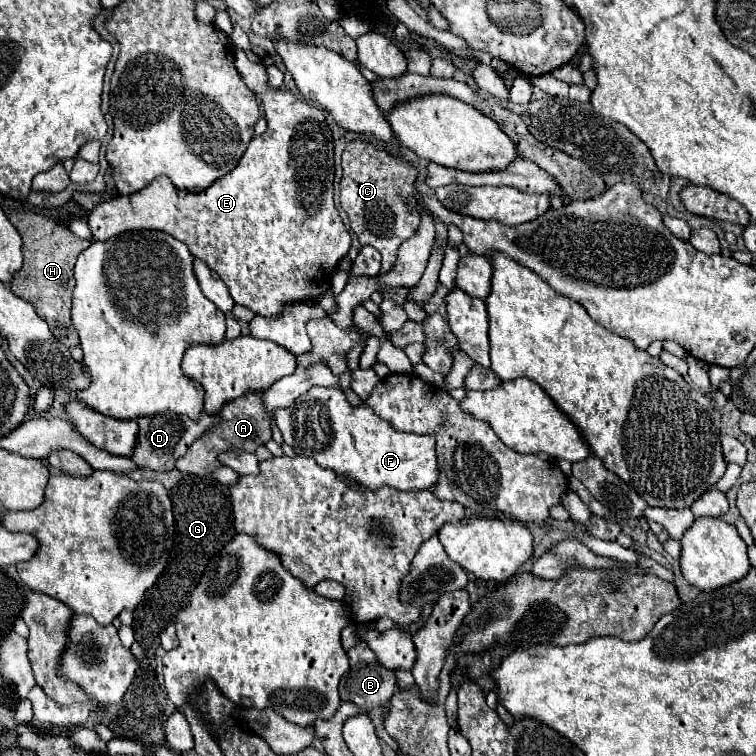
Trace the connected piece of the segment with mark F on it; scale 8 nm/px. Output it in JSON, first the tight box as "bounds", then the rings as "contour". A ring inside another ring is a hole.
{"bounds":[275,387,439,491],"contour":[[[337,387],[309,389],[295,405],[279,409],[275,419],[283,433],[283,441],[291,445],[297,455],[313,457],[321,467],[337,475],[347,475],[371,491],[383,485],[401,491],[429,489],[439,481],[433,437],[391,429],[387,421],[377,417],[365,403],[351,407],[345,393]]]}

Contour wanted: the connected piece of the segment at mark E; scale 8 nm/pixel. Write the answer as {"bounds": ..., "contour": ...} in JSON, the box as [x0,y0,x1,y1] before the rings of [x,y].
{"bounds":[89,49,351,317],"contour":[[[237,49],[235,57],[237,71],[243,81],[263,101],[267,119],[267,131],[249,141],[249,147],[239,159],[235,171],[219,177],[203,193],[175,189],[167,177],[157,177],[143,191],[127,197],[117,195],[97,205],[89,215],[89,227],[93,223],[95,241],[105,241],[119,233],[139,229],[165,231],[183,241],[195,257],[207,261],[207,265],[223,279],[237,305],[243,305],[261,317],[277,317],[287,305],[315,303],[331,289],[331,275],[335,273],[339,261],[349,253],[351,235],[333,205],[333,137],[323,111],[299,101],[287,89],[271,89],[265,81],[265,67],[249,61],[243,49]]]}

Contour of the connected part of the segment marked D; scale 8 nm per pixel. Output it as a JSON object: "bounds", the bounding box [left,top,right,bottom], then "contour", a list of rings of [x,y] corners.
{"bounds":[131,413,219,471],"contour":[[[161,413],[159,417],[143,417],[143,421],[137,423],[139,423],[139,441],[131,459],[141,469],[171,471],[175,467],[175,461],[187,451],[187,447],[193,441],[197,441],[205,431],[209,431],[213,425],[217,425],[219,417],[201,413],[201,421],[191,421],[189,417],[179,417],[179,413]]]}

